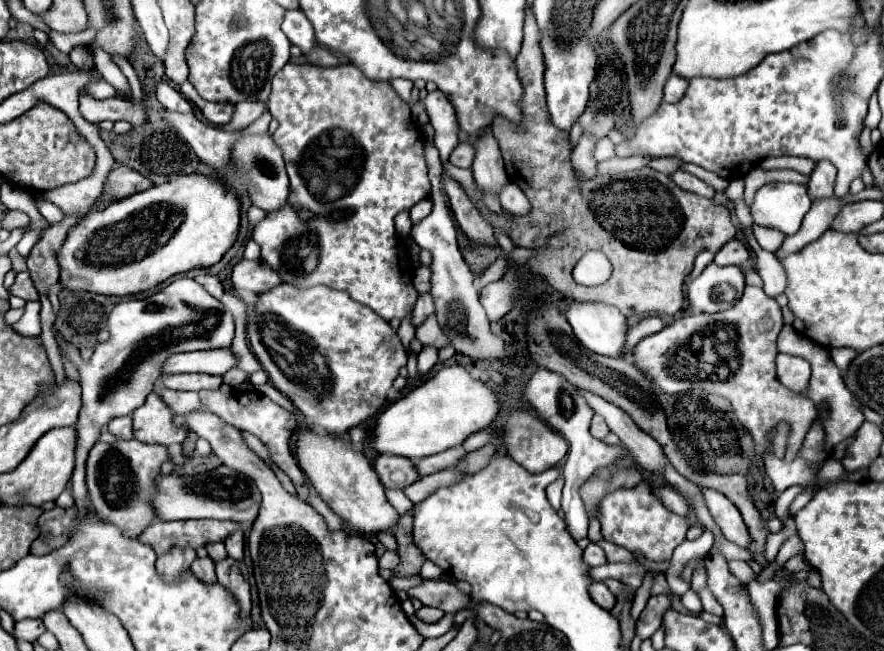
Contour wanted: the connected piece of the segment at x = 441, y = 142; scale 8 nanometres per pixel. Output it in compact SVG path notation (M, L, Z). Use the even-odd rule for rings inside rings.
M441 90L429 92L423 102L435 128L435 146L439 148L440 159L444 162L453 152L453 148L459 144L459 122L455 116L455 108Z

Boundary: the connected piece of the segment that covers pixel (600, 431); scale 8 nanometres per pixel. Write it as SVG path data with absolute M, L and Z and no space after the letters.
M593 416L593 422L591 422L591 434L599 440L603 440L607 434L609 434L609 428L605 424L605 420L601 416Z

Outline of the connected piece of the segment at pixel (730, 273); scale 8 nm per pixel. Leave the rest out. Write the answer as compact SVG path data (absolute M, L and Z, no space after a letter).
M711 262L687 286L687 298L695 310L723 312L731 308L745 290L745 274L739 266L717 266Z

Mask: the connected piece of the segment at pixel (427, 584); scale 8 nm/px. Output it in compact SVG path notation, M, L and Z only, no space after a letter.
M423 580L419 586L409 588L409 596L417 598L423 606L441 608L443 612L459 612L469 604L469 596L443 580Z

